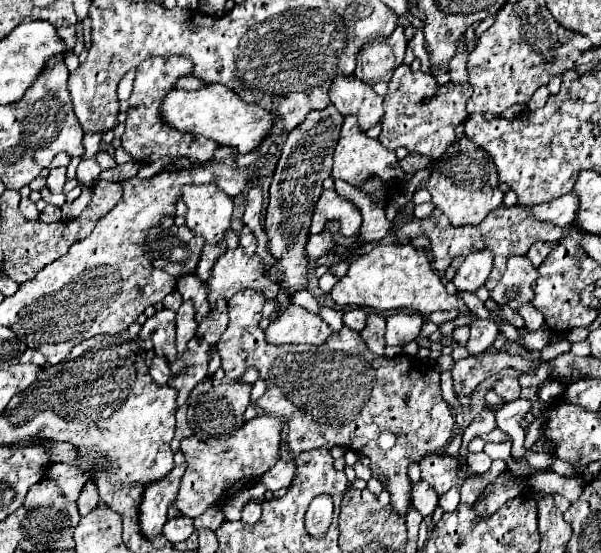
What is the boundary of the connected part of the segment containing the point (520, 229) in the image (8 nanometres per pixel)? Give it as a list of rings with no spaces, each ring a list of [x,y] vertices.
[[[514,205],[514,207],[498,207],[494,209],[480,225],[466,225],[466,227],[452,227],[448,217],[434,209],[430,213],[430,217],[426,217],[424,221],[420,219],[412,219],[408,221],[406,225],[402,225],[400,229],[396,229],[394,237],[396,237],[396,243],[406,243],[414,237],[428,237],[430,239],[430,245],[432,245],[432,255],[434,260],[434,268],[438,271],[446,269],[448,263],[452,261],[454,255],[470,255],[472,251],[478,251],[478,249],[492,249],[494,253],[494,264],[492,274],[487,278],[485,287],[488,289],[494,289],[496,283],[500,281],[502,273],[506,271],[506,261],[508,257],[512,255],[526,255],[528,249],[536,243],[536,241],[558,241],[562,235],[564,235],[564,229],[562,227],[556,227],[556,225],[550,225],[550,223],[542,223],[542,221],[534,221],[534,217],[530,217],[530,213],[526,213],[526,207],[522,205]]]

